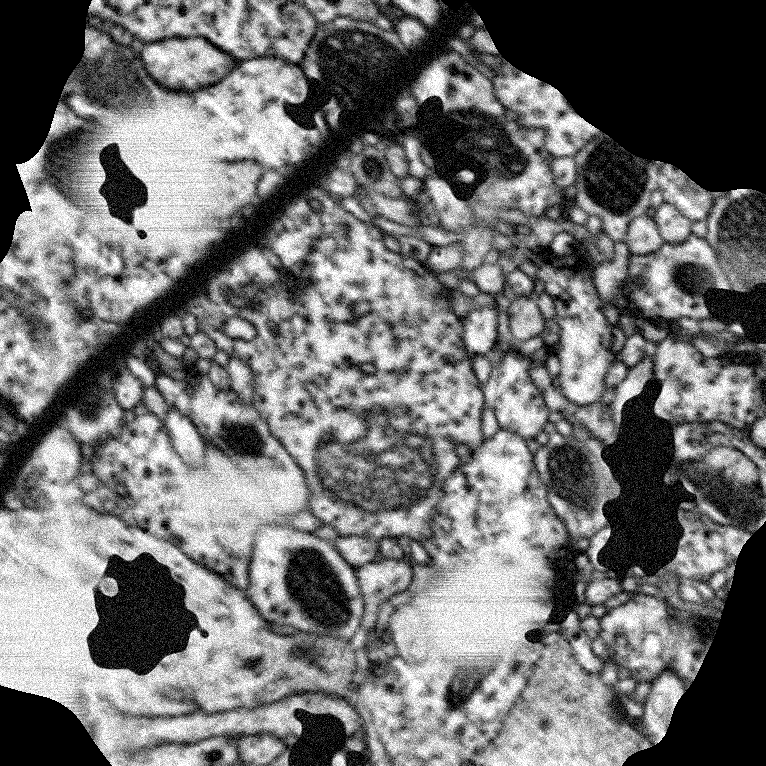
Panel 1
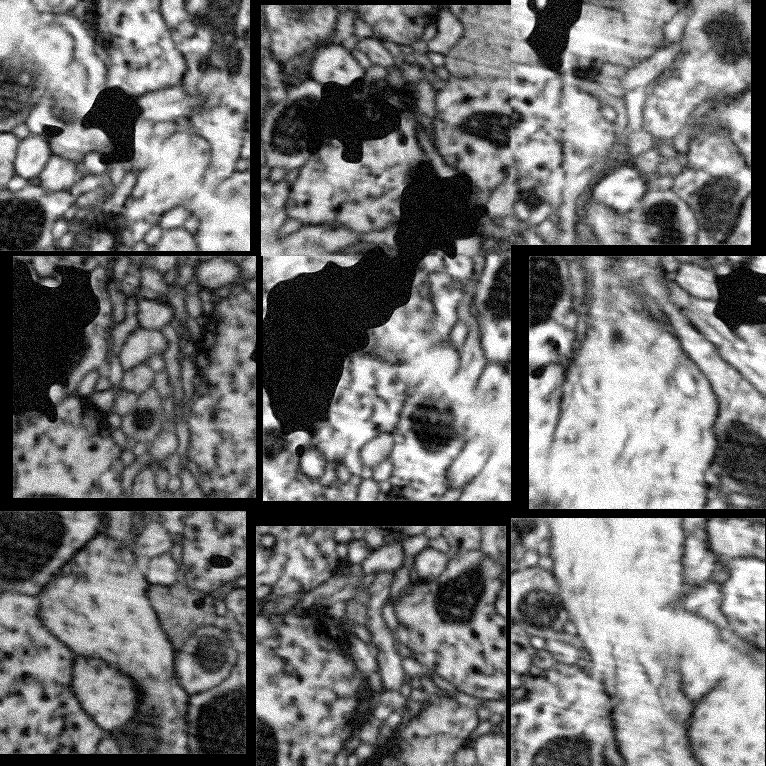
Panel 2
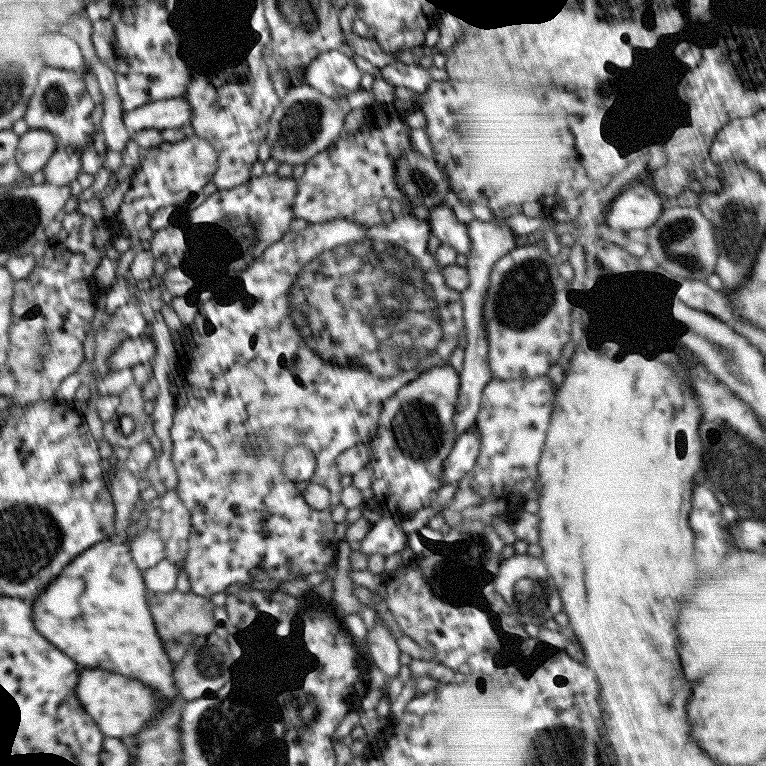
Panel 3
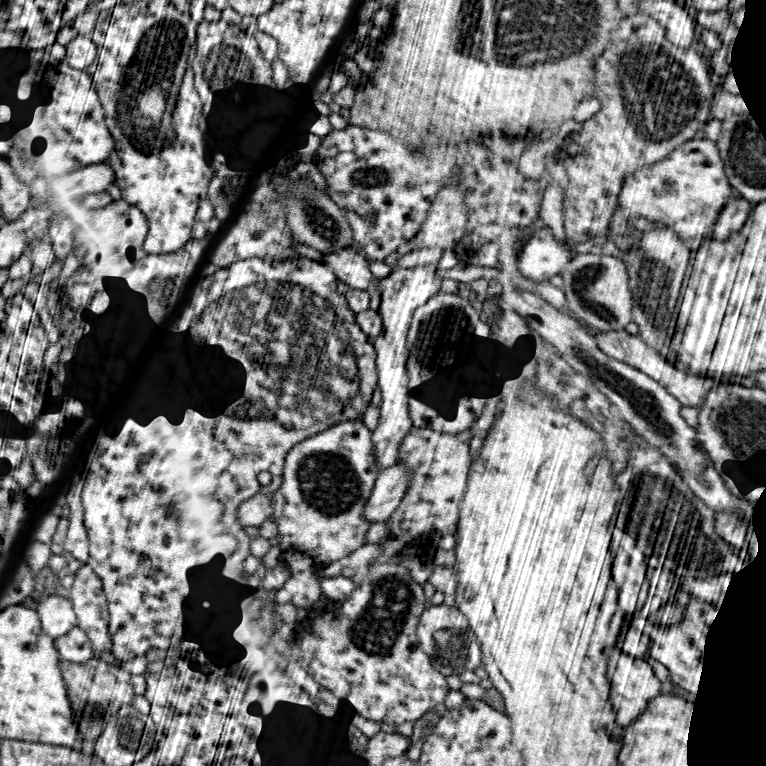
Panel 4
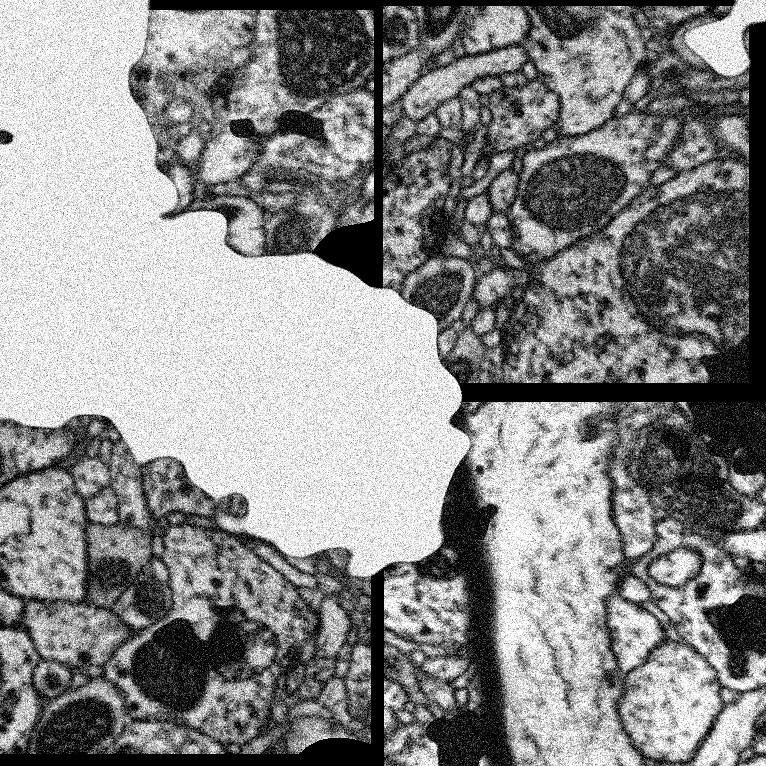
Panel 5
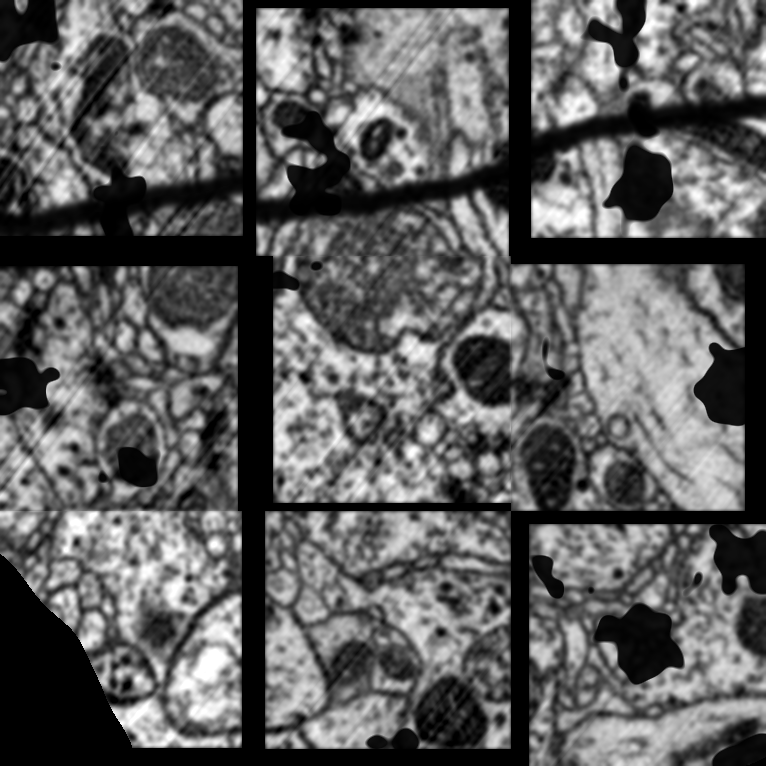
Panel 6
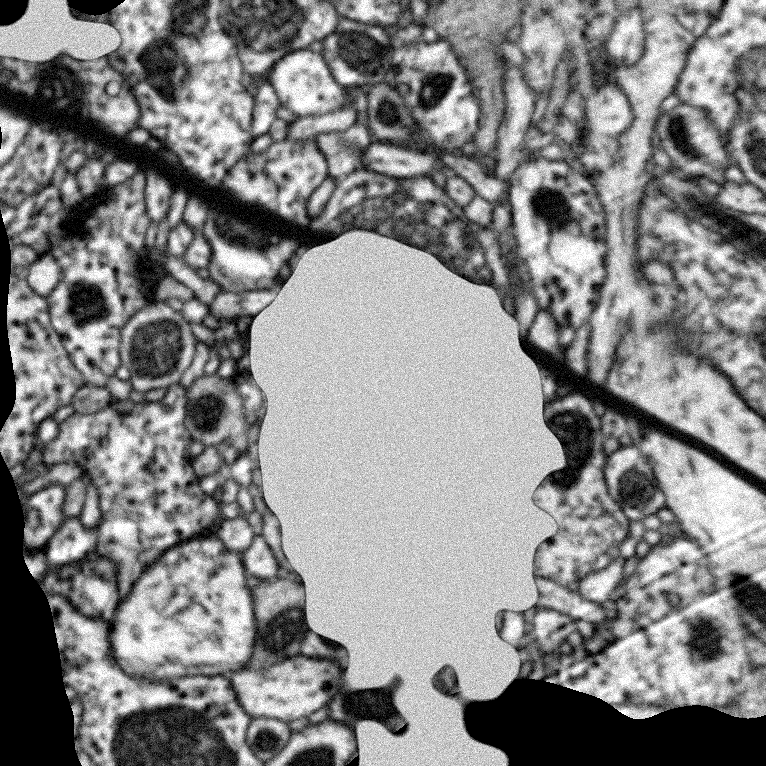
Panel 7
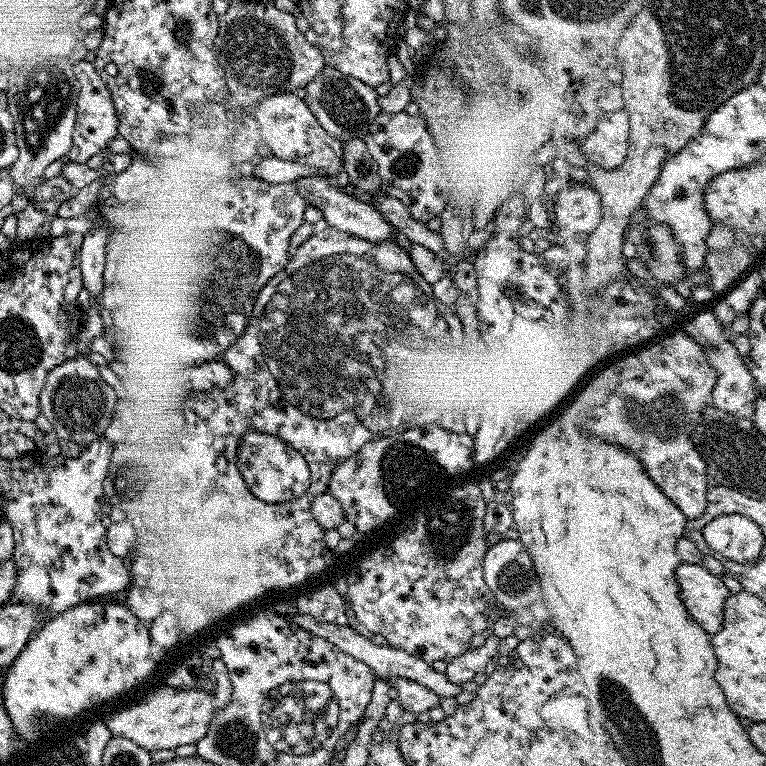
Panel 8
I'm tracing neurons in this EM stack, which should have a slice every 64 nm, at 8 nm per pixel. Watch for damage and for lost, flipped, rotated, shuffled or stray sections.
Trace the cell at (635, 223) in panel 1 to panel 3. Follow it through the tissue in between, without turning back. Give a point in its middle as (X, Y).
(64, 165)

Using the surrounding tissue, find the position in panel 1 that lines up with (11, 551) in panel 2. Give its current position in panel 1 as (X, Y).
(357, 58)

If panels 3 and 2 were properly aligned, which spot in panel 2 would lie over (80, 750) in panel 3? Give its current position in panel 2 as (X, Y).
(78, 744)

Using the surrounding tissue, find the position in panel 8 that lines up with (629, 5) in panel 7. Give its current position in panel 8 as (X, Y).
(614, 107)

